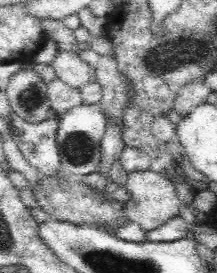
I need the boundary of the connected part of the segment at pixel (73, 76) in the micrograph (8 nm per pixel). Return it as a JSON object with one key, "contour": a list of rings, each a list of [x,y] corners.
{"contour":[[[61,51],[51,64],[58,79],[79,90],[87,82],[94,80],[92,67],[71,52]]]}

